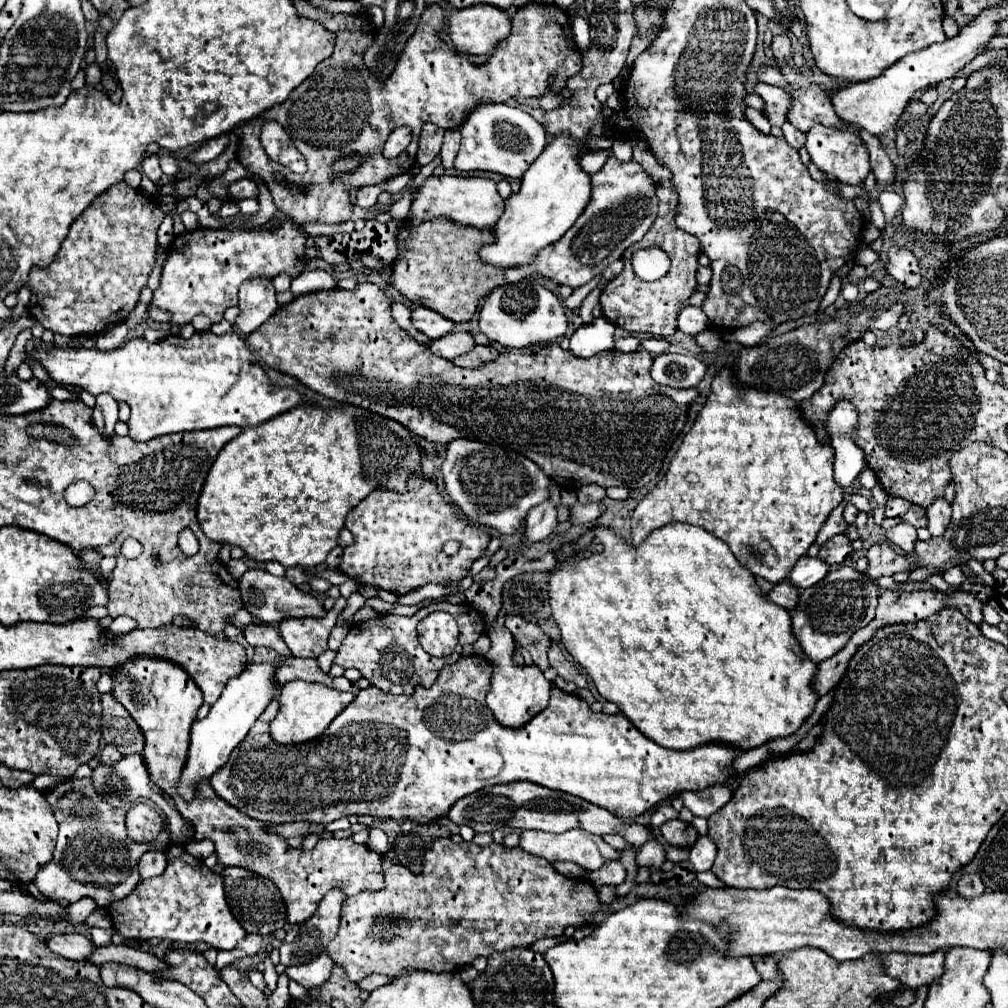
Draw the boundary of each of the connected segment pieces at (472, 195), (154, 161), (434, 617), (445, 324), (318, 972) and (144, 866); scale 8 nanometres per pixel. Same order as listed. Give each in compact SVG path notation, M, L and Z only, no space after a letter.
M429 176L423 186L419 188L411 212L409 212L409 220L413 224L421 224L427 220L433 220L437 216L445 216L457 224L465 224L465 226L473 226L473 228L493 228L497 224L497 220L501 218L505 210L505 202L497 192L497 184L489 178L481 178L481 176Z
M157 154L145 156L143 162L141 162L141 168L143 168L143 172L145 172L155 184L157 184L159 178L163 176L163 172L161 172L161 168L159 168L159 156L157 156Z
M437 611L428 615L417 625L419 644L431 656L453 654L459 638L457 622L447 612Z
M417 306L411 312L411 322L419 332L423 332L431 340L441 338L441 336L453 332L453 328L455 328L455 324L451 320L447 320L441 314L437 314L429 308L423 308L423 306Z
M323 952L319 958L315 958L309 964L285 968L285 976L301 984L303 988L315 988L315 986L321 986L329 978L331 968L333 968L333 960L329 958L327 952Z
M151 850L151 852L143 854L141 860L139 860L141 878L161 876L165 868L167 868L167 854L163 850Z

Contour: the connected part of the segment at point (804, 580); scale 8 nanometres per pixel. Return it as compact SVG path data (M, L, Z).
M803 556L795 564L795 568L791 570L789 580L797 588L809 588L809 586L815 586L819 580L823 580L827 576L827 572L829 572L829 564L827 562L823 562L821 558Z

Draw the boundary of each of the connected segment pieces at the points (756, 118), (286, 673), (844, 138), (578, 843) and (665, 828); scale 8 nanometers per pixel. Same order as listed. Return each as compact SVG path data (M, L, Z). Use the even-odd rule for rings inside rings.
M745 108L745 118L747 118L761 134L769 134L771 124L769 124L769 120L763 118L763 114L759 114L759 110L755 110L755 108Z
M283 658L283 666L277 670L277 682L279 686L291 682L291 680L305 680L305 682L321 682L329 688L335 690L345 690L345 692L359 692L359 686L355 682L349 682L345 676L333 678L331 674L321 672L317 660L301 660L301 658Z
M813 126L811 134L807 134L807 152L811 156L811 162L821 170L833 174L843 184L861 184L869 174L869 152L865 144L861 142L857 132L839 132L835 128L825 126Z
M525 830L521 834L521 844L519 844L525 852L541 856L549 862L557 862L557 860L567 860L567 862L575 862L585 870L597 870L603 866L603 862L609 860L621 860L621 852L607 846L607 842L603 842L601 836L593 836L587 834L583 830L569 830L563 834L549 834L549 832L539 832L539 830Z
M669 820L665 824L661 824L661 836L665 838L665 842L669 842L671 846L679 846L679 848L691 848L697 840L697 830L693 828L693 824L683 822L683 820Z

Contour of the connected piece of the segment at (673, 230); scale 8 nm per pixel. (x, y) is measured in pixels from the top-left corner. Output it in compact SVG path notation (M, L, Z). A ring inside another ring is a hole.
M671 180L659 182L657 184L657 198L659 198L659 216L653 222L651 230L643 236L641 242L637 242L635 246L629 246L629 250L623 254L623 272L613 278L611 282L607 282L607 286L601 292L601 308L603 308L603 316L607 320L611 320L613 324L621 326L627 332L649 332L655 336L663 336L663 338L671 338L677 332L677 314L683 310L683 306L689 304L689 296L695 292L697 288L697 280L695 280L695 272L699 268L697 258L701 254L701 244L695 236L679 230L675 226L675 216L677 216L677 206L679 206L679 196L675 190L675 184ZM647 246L659 246L661 250L665 250L671 258L671 268L669 272L655 282L645 282L641 278L635 276L633 268L631 268L631 254L639 248L647 248Z

